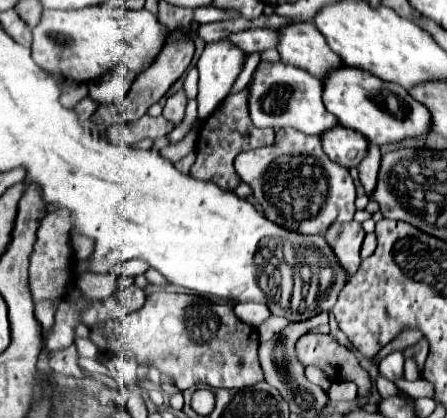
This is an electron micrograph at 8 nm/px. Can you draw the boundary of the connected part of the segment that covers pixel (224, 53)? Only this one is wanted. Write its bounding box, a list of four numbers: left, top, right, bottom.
[197,39,245,119]

